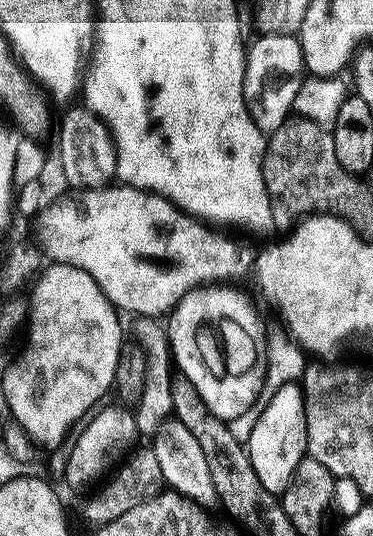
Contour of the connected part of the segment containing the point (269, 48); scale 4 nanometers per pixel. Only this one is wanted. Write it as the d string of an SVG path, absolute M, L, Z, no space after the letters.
M265 34L257 36L257 41L250 45L250 48L246 53L246 60L244 62L244 106L248 109L248 113L252 117L252 121L258 126L266 135L271 135L275 129L282 127L282 123L288 120L290 114L293 112L292 104L294 99L298 95L300 90L300 82L302 80L302 74L305 72L304 67L304 51L300 48L300 42L295 36L274 36L272 34Z

